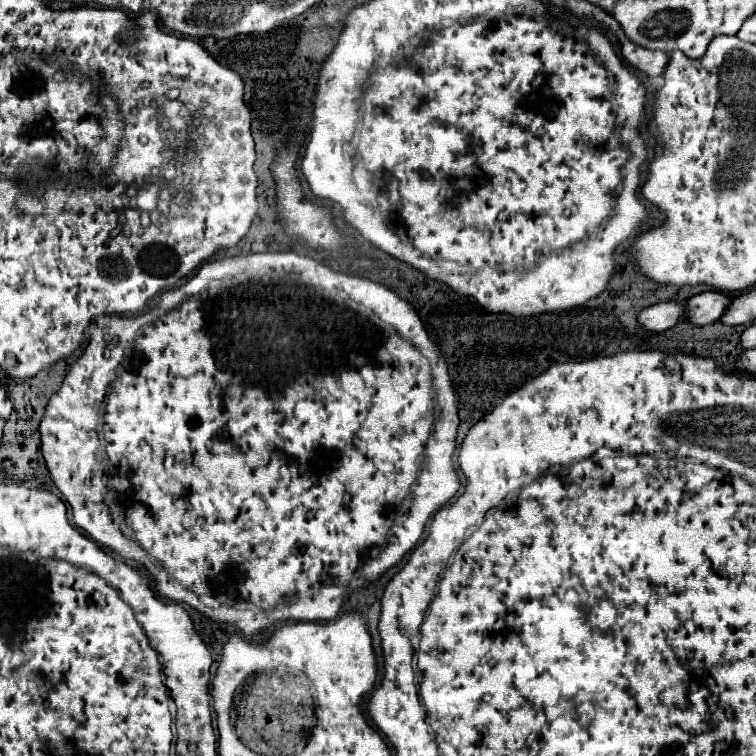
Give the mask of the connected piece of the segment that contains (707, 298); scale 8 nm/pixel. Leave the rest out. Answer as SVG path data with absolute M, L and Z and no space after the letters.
M701 292L693 298L687 300L687 318L693 322L693 324L711 324L711 322L717 322L725 312L727 312L727 306L733 302L731 296L723 294L723 292Z

